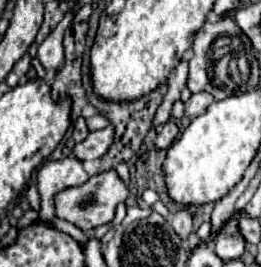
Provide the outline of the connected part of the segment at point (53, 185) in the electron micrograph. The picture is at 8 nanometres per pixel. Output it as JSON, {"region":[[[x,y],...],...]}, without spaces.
{"region":[[[73,156],[57,162],[45,162],[37,172],[37,188],[41,196],[39,218],[51,222],[55,218],[55,194],[71,186],[81,186],[87,178],[89,174],[83,170],[83,164]]]}

